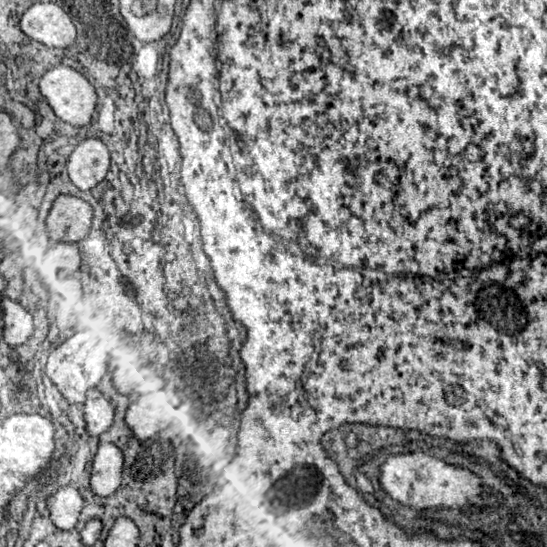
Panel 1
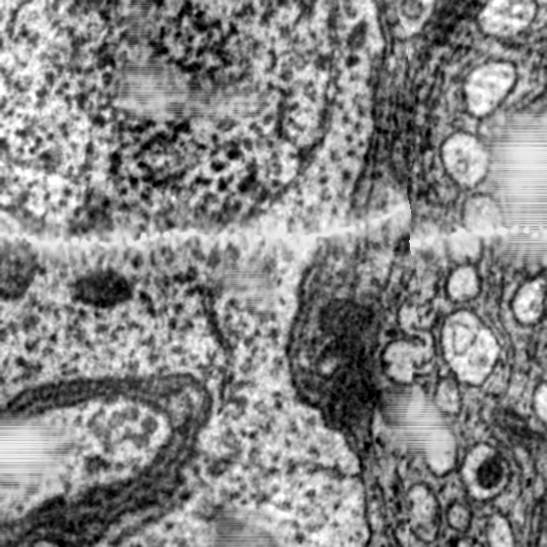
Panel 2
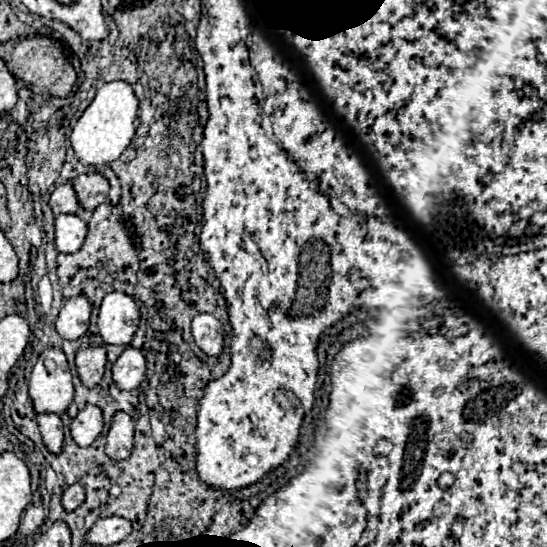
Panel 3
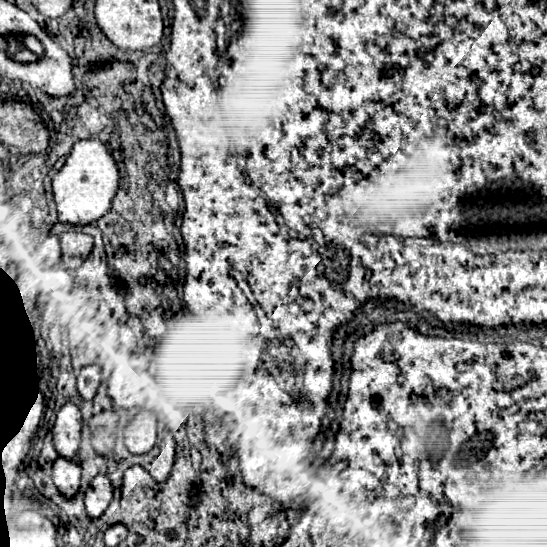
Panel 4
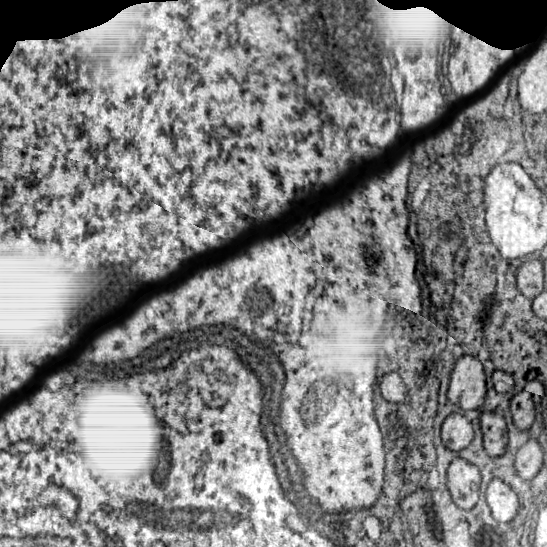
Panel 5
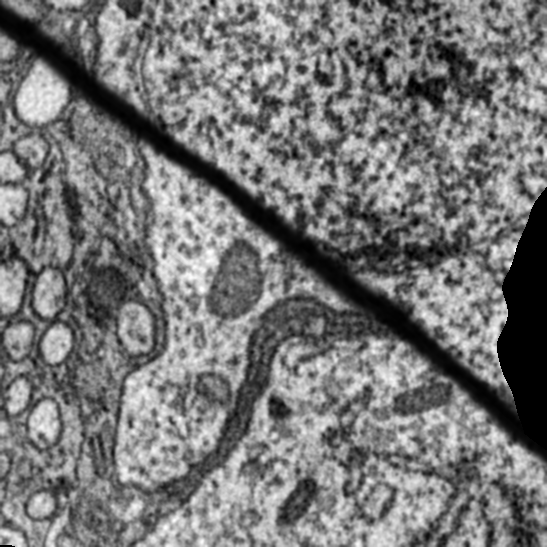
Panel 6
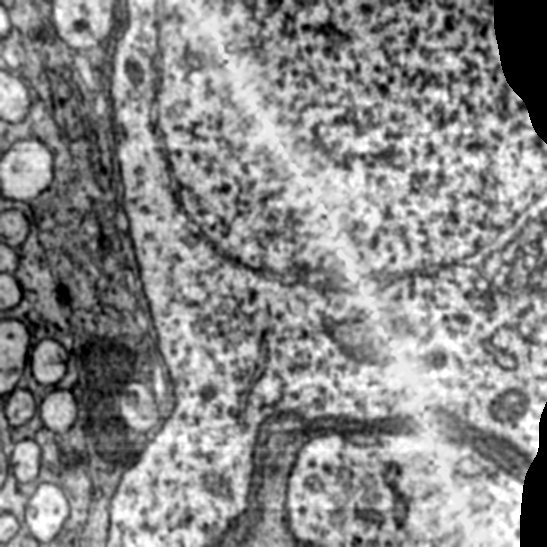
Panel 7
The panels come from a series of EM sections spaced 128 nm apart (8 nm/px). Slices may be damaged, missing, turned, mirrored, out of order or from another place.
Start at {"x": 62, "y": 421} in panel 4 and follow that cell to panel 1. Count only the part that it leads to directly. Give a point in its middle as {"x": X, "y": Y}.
{"x": 65, "y": 508}

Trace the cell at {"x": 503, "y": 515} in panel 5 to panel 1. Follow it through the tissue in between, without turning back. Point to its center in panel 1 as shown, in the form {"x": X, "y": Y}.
{"x": 106, "y": 474}

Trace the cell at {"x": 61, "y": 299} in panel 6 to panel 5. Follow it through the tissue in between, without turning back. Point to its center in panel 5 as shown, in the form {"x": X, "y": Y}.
{"x": 466, "y": 390}

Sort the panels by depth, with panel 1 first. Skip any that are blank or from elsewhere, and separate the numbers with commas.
1, 2, 7, 6, 3, 4, 5

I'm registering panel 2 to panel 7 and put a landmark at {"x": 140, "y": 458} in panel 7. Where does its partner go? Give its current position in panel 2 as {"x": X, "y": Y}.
{"x": 332, "y": 413}

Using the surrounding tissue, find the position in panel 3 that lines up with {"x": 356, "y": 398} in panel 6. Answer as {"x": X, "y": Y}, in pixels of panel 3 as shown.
{"x": 452, "y": 391}

